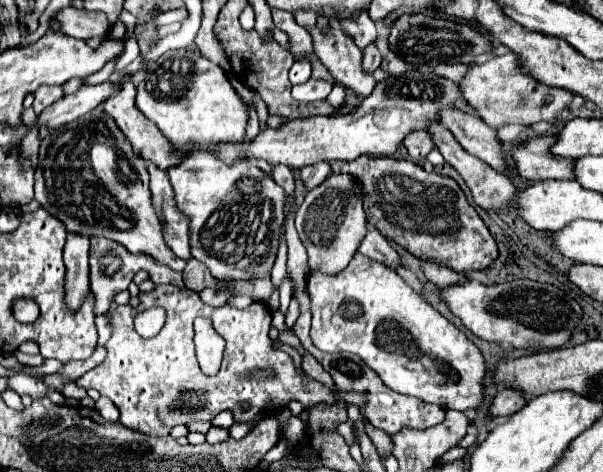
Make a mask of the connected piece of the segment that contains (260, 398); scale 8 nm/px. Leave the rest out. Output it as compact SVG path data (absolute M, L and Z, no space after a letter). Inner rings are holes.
M157 285L151 293L141 293L139 297L141 305L137 309L131 305L117 307L111 319L113 335L105 343L105 361L77 379L79 385L93 387L101 395L109 397L117 405L119 422L125 427L143 431L149 437L167 437L175 425L185 425L189 421L211 421L223 409L231 409L237 423L251 421L263 409L267 399L275 399L281 407L285 407L291 399L301 401L303 407L337 403L327 387L309 377L301 377L293 367L293 359L285 351L271 349L271 311L265 303L253 301L247 309L237 309L231 305L215 309L203 305L199 295L191 289L179 289L175 285ZM147 307L163 307L167 313L163 329L153 339L143 339L133 329L133 319ZM195 317L211 319L215 331L227 341L223 365L215 377L205 377L195 361ZM255 367L269 367L275 375L267 379L253 379L249 373ZM243 403L249 407L245 409Z

